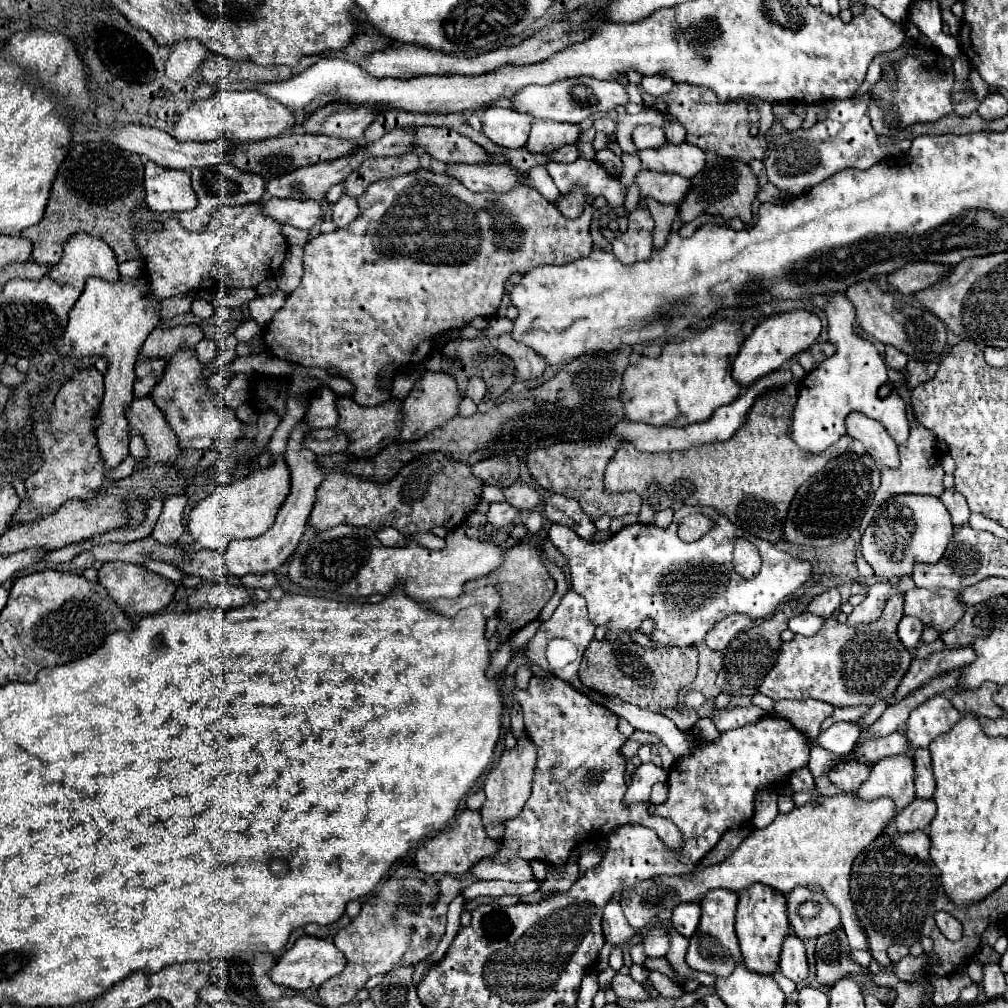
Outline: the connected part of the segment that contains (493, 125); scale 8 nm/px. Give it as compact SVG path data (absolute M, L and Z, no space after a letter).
M489 107L481 113L483 135L505 149L525 147L533 117L517 113L513 107Z

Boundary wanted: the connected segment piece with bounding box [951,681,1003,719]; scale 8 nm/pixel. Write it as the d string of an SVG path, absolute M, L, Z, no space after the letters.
M985 683L975 691L961 691L951 697L951 703L959 713L973 713L983 715L989 719L997 719L1003 715L1003 711L993 703L993 693L997 691L995 683Z

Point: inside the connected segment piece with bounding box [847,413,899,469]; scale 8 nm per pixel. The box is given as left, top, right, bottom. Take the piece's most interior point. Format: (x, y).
(879, 445)

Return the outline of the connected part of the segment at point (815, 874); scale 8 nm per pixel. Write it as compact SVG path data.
M837 795L819 797L819 801L809 801L803 807L795 807L789 813L779 813L769 827L751 831L739 849L735 849L727 859L707 869L689 875L659 875L657 879L645 879L621 893L621 907L631 927L641 931L649 927L651 919L659 915L661 909L673 909L681 903L699 903L711 889L729 889L735 893L745 891L753 883L769 885L771 889L787 895L797 885L821 887L821 893L833 903L841 913L841 925L849 937L851 949L869 951L867 937L855 917L853 901L849 897L849 875L853 859L883 833L883 827L895 819L895 805L889 799L877 801L857 801L857 795Z

